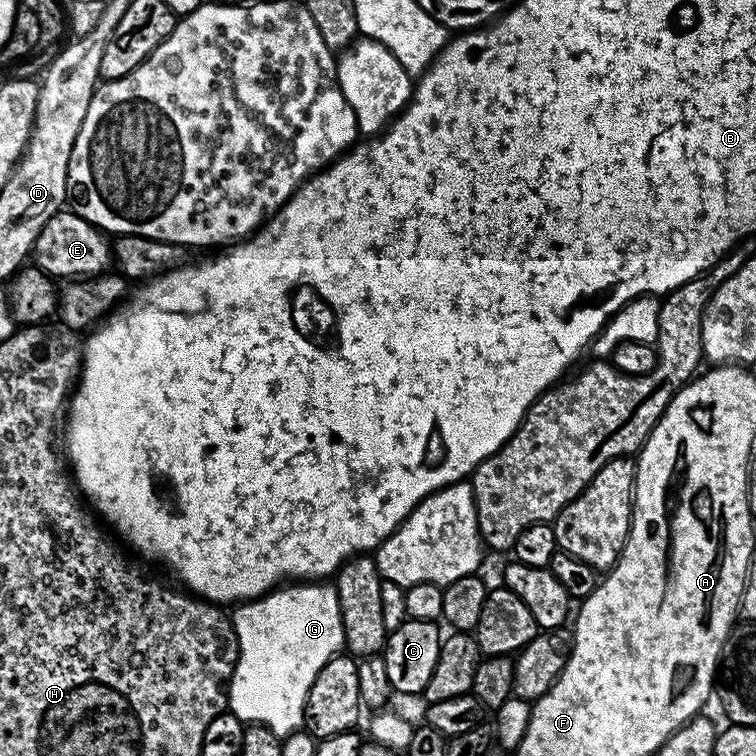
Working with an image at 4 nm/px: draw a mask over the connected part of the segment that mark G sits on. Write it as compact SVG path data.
M292 582L258 600L241 603L238 611L240 616L233 615L232 624L240 639L240 657L228 681L227 711L249 725L263 725L279 738L301 731L306 724L308 695L314 678L345 647L344 623L335 587L328 582Z

